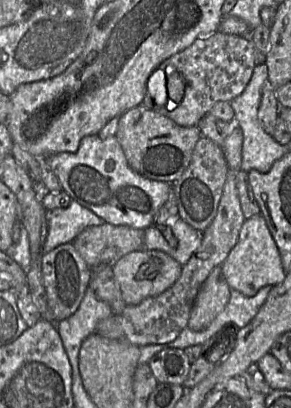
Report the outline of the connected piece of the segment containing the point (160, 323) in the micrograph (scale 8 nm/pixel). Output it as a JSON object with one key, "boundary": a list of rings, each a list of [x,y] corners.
{"boundary":[[[230,169],[217,214],[212,223],[202,232],[200,247],[182,266],[180,277],[167,290],[157,296],[144,299],[137,305],[127,305],[121,314],[112,314],[98,322],[95,333],[99,336],[126,340],[139,347],[148,344],[163,344],[175,340],[187,326],[196,296],[212,269],[221,266],[236,245],[240,230],[246,220],[236,187],[236,172]]]}

